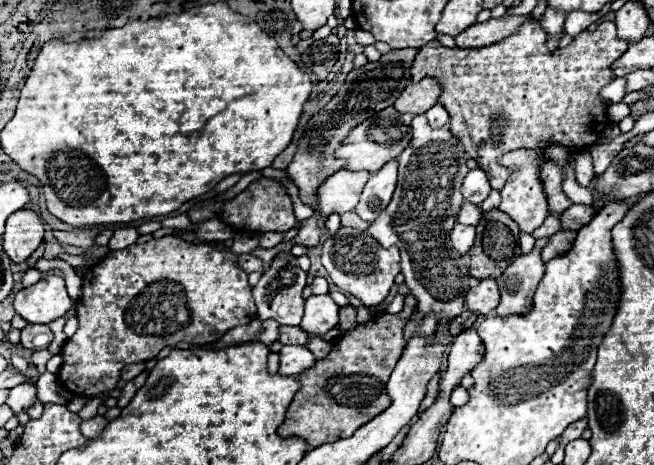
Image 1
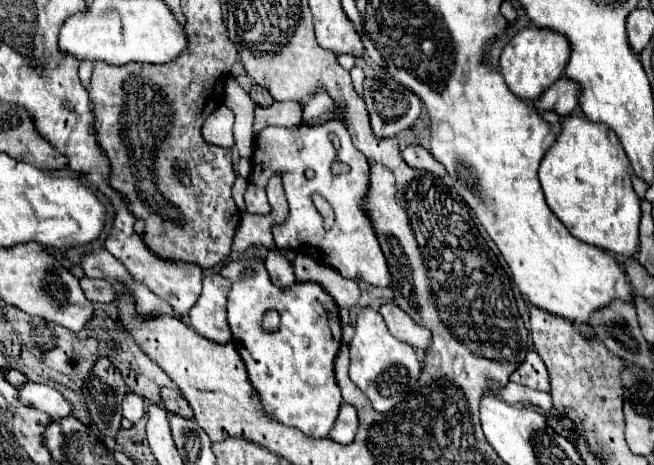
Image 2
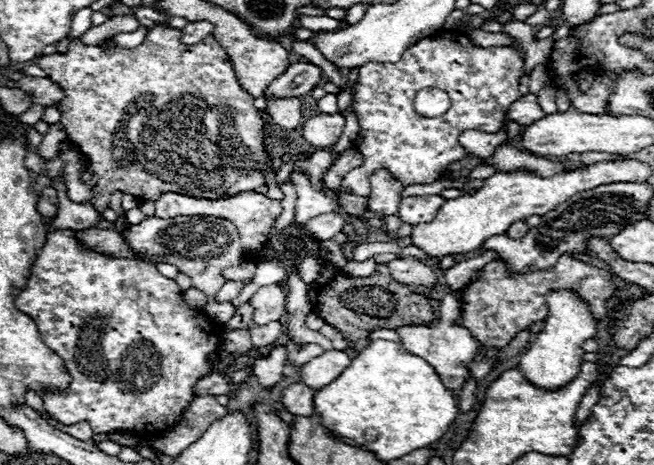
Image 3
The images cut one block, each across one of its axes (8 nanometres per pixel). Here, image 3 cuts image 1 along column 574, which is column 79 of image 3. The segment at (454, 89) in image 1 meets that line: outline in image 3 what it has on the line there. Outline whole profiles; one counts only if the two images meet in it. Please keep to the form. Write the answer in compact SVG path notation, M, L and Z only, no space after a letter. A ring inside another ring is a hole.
M154 26L148 30L146 40L142 44L138 44L136 48L104 48L102 44L96 46L86 46L82 44L80 38L74 38L68 46L68 50L64 54L54 52L48 56L40 56L34 60L36 66L40 66L42 70L48 72L50 80L56 82L62 90L64 90L64 98L58 102L58 110L62 114L60 122L64 124L66 132L68 132L68 140L78 148L78 152L88 156L90 168L98 174L98 184L92 188L94 198L88 202L92 204L98 212L104 212L104 208L108 206L108 194L120 190L124 194L132 194L136 198L142 200L154 200L158 198L158 194L164 194L166 190L178 190L178 194L190 194L194 198L228 198L234 194L242 194L242 192L250 192L250 190L258 190L266 184L264 178L264 168L270 162L270 154L266 150L266 136L264 136L264 124L260 120L258 110L254 108L254 98L242 90L242 86L236 80L234 68L228 60L228 54L222 50L222 46L216 42L214 36L204 38L202 42L194 44L194 46L186 46L180 44L180 36L182 32L170 26Z

